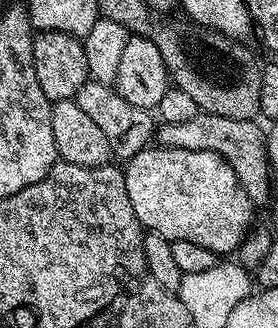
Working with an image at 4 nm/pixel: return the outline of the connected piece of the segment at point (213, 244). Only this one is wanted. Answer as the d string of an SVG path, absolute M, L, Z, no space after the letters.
M148 146L142 148L132 160L126 161L123 177L125 190L129 190L129 202L133 202L133 214L137 214L139 223L147 232L161 234L166 240L197 242L197 246L205 246L205 250L213 250L216 254L235 254L253 228L251 219L255 216L256 205L241 182L237 182L237 174L229 162L209 150Z

